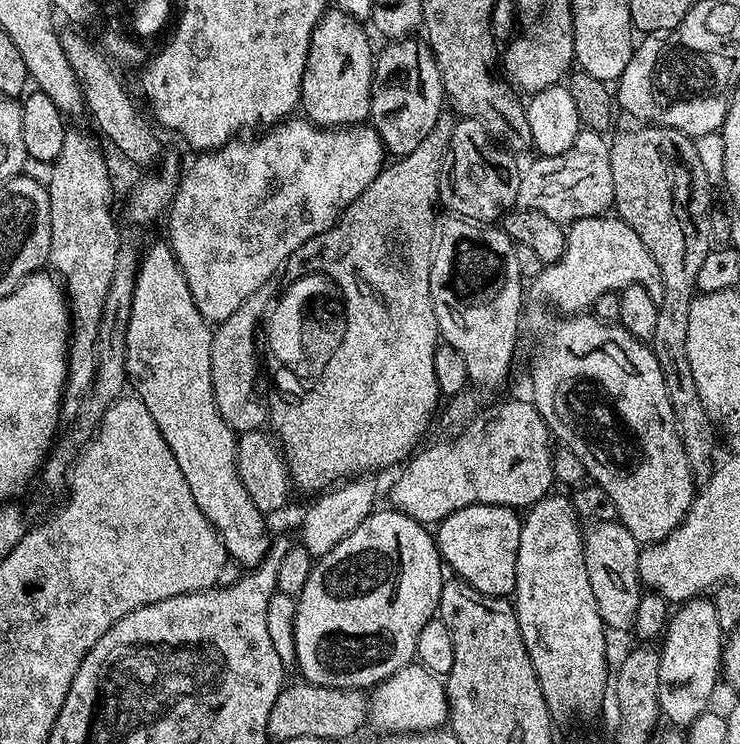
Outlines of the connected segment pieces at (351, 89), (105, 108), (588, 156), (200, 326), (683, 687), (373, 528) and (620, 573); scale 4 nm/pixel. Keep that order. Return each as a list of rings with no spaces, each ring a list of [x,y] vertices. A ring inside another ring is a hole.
[[[333,6],[314,26],[306,70],[302,74],[299,107],[320,128],[343,128],[369,119],[374,48],[372,52],[363,27],[361,21]]]
[[[66,30],[60,32],[60,45],[62,46],[62,50],[66,50],[66,62],[70,62],[70,66],[74,70],[74,74],[80,83],[87,115],[92,115],[92,120],[100,127],[101,134],[104,135],[130,163],[148,164],[144,166],[155,165],[162,155],[160,140],[156,137],[157,129],[150,123],[149,117],[145,115],[142,108],[142,113],[140,113],[139,106],[132,101],[131,94],[124,89],[124,84],[120,81],[119,74],[112,69],[112,67],[114,67],[113,61],[109,59],[99,47],[96,47],[97,49],[94,48],[91,42],[84,37],[75,36],[74,33],[66,32]]]
[[[582,130],[566,154],[540,156],[523,169],[515,207],[542,210],[565,226],[574,220],[603,216],[613,207],[614,174],[610,174],[610,144],[599,132]]]
[[[164,242],[150,245],[145,252],[143,249],[136,269],[130,324],[126,330],[128,384],[146,410],[150,410],[150,418],[154,418],[158,430],[162,430],[162,438],[166,438],[166,446],[170,446],[170,454],[174,454],[182,470],[182,478],[186,478],[186,486],[190,486],[190,494],[194,494],[194,502],[198,502],[198,510],[202,510],[210,526],[214,526],[229,557],[251,570],[266,558],[270,529],[265,524],[265,513],[260,512],[254,502],[250,502],[250,494],[246,494],[246,486],[242,486],[242,478],[238,478],[238,436],[222,418],[222,414],[218,414],[218,406],[214,402],[214,386],[210,378],[212,333],[208,321],[198,314],[198,306],[190,294],[190,286],[186,286],[186,278],[172,249]]]
[[[693,598],[679,605],[671,613],[658,651],[660,654],[658,698],[663,719],[691,726],[695,724],[697,718],[709,711],[711,704],[708,703],[716,692],[716,679],[719,681],[722,676],[724,645],[713,601],[708,598]]]
[[[373,511],[371,516],[364,519],[362,526],[358,526],[358,530],[346,534],[346,538],[342,538],[342,542],[338,542],[338,546],[334,546],[330,554],[319,557],[313,563],[310,578],[306,578],[306,586],[302,586],[300,595],[295,597],[296,617],[294,618],[293,634],[296,647],[296,668],[304,675],[301,677],[307,683],[331,688],[358,688],[361,690],[368,690],[381,684],[388,676],[393,676],[399,668],[405,668],[407,664],[413,663],[418,646],[418,634],[422,631],[422,626],[426,626],[426,622],[430,622],[437,615],[442,586],[446,579],[446,568],[441,561],[440,551],[436,549],[435,535],[425,525],[407,516],[405,512],[380,511]]]
[[[611,519],[600,520],[597,524],[592,524],[589,528],[587,525],[583,529],[586,574],[590,574],[590,590],[594,590],[598,614],[604,619],[605,625],[609,629],[628,627],[631,629],[638,620],[642,595],[638,574],[642,546],[619,519]]]

